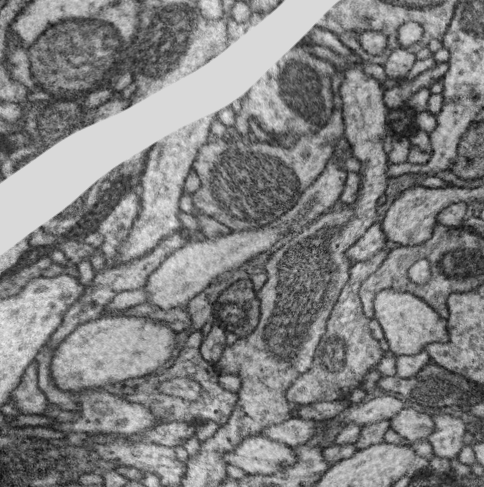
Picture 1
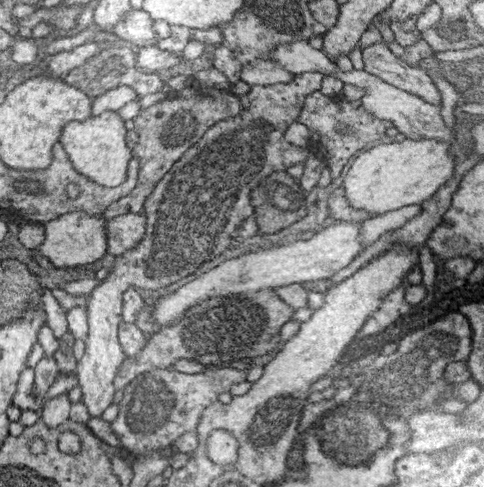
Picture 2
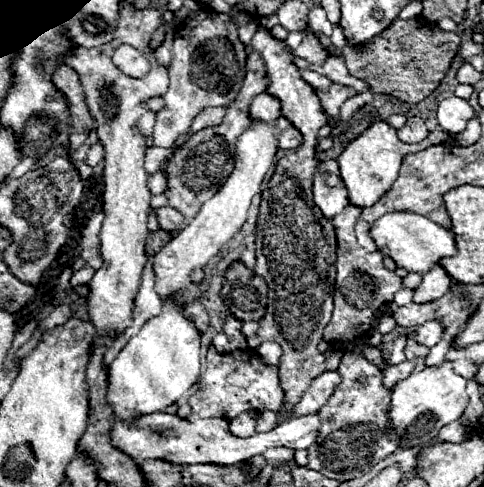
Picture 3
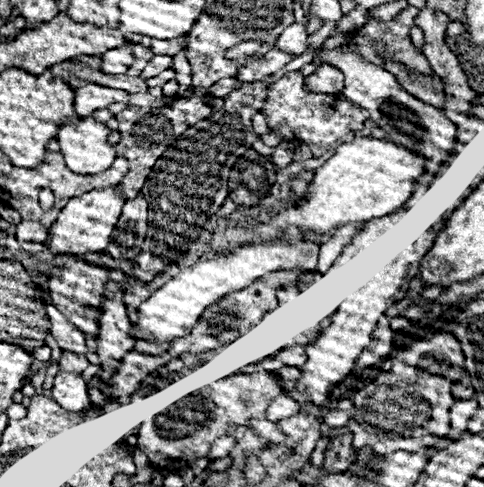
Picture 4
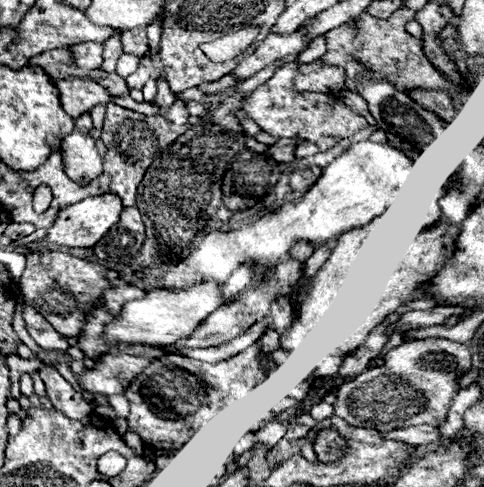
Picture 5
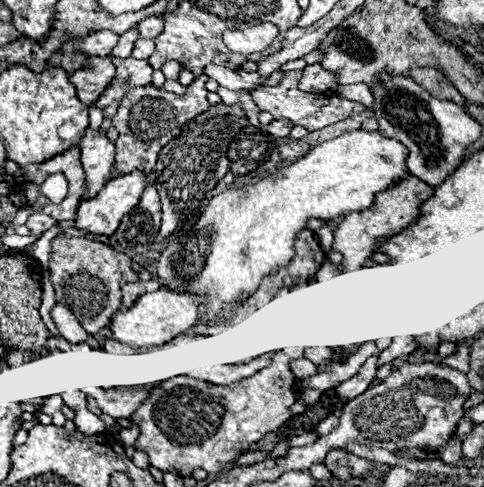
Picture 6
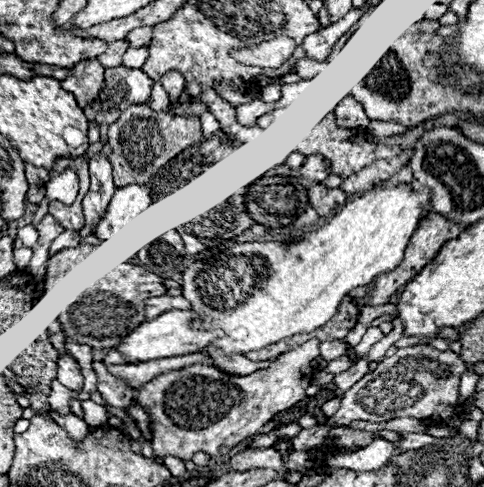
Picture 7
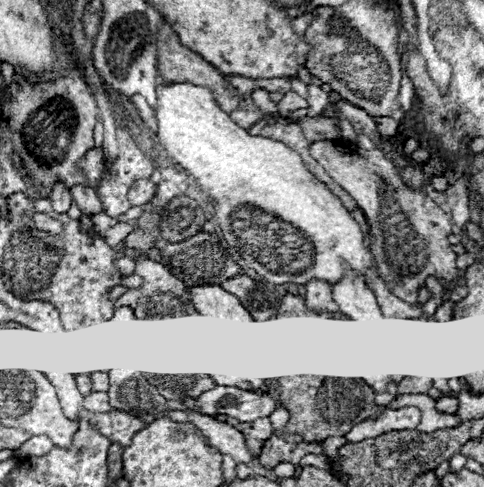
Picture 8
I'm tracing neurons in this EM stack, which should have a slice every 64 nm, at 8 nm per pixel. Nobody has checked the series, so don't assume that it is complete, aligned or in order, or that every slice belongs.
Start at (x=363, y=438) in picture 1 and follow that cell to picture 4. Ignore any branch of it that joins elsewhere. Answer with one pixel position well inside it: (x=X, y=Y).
(x=143, y=53)

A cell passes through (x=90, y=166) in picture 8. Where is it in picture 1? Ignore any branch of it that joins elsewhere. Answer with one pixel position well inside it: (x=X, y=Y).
(x=166, y=433)

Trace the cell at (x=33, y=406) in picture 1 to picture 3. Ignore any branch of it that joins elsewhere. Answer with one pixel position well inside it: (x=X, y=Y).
(x=82, y=476)

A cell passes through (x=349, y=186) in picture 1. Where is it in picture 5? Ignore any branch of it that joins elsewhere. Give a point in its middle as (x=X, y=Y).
(x=120, y=295)

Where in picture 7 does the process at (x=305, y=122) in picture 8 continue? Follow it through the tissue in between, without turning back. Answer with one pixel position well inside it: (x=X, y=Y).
(x=331, y=349)

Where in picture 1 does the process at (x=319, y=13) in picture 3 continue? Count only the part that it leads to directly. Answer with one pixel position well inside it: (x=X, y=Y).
(x=417, y=101)

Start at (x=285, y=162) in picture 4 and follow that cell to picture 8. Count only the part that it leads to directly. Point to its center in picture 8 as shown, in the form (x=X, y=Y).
(x=141, y=191)

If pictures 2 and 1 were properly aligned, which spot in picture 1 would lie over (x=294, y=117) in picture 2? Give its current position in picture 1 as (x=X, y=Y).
(x=240, y=396)

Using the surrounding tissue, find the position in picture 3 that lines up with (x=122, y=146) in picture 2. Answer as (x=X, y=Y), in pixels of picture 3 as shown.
(x=393, y=256)

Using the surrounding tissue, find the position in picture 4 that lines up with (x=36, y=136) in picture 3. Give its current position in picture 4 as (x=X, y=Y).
(x=375, y=462)

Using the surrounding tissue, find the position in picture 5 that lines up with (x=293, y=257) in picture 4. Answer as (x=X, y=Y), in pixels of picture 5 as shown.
(x=284, y=261)

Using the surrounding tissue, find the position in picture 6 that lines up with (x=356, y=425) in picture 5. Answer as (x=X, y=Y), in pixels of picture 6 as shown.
(x=361, y=440)

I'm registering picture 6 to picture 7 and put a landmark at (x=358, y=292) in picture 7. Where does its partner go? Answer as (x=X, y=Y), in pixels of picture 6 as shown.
(x=327, y=226)

